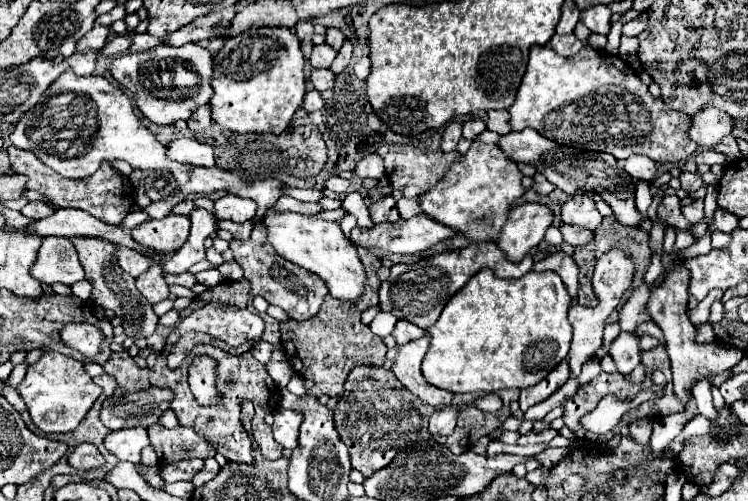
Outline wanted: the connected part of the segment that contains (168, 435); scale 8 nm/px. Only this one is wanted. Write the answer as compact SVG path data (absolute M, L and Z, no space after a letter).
M154 424L148 426L150 444L154 446L160 464L170 464L186 458L210 458L216 456L216 450L200 438L192 428L176 426L172 430Z

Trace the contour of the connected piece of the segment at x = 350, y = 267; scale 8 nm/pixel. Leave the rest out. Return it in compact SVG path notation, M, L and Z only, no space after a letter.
M268 210L264 216L264 224L268 230L268 242L274 246L274 250L282 258L320 276L334 298L358 300L362 296L366 282L364 266L356 254L356 246L350 244L350 240L342 234L336 222L328 222L314 216L302 216L296 212Z

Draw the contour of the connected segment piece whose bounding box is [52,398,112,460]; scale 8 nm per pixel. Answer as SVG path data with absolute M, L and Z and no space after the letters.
M98 398L98 400L94 402L94 406L88 410L86 418L78 424L76 430L66 432L66 434L54 434L52 438L66 442L70 450L74 450L80 442L92 442L92 444L102 452L102 456L104 456L106 460L110 460L112 454L110 454L110 452L104 448L104 444L102 444L102 442L104 442L104 436L108 434L108 430L106 430L106 426L100 422L100 406L102 406L102 398Z

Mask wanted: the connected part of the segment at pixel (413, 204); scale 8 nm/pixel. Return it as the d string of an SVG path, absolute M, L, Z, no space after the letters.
M400 198L400 200L396 202L396 208L398 208L402 220L408 220L408 218L412 218L412 216L416 216L416 214L420 212L418 198Z

